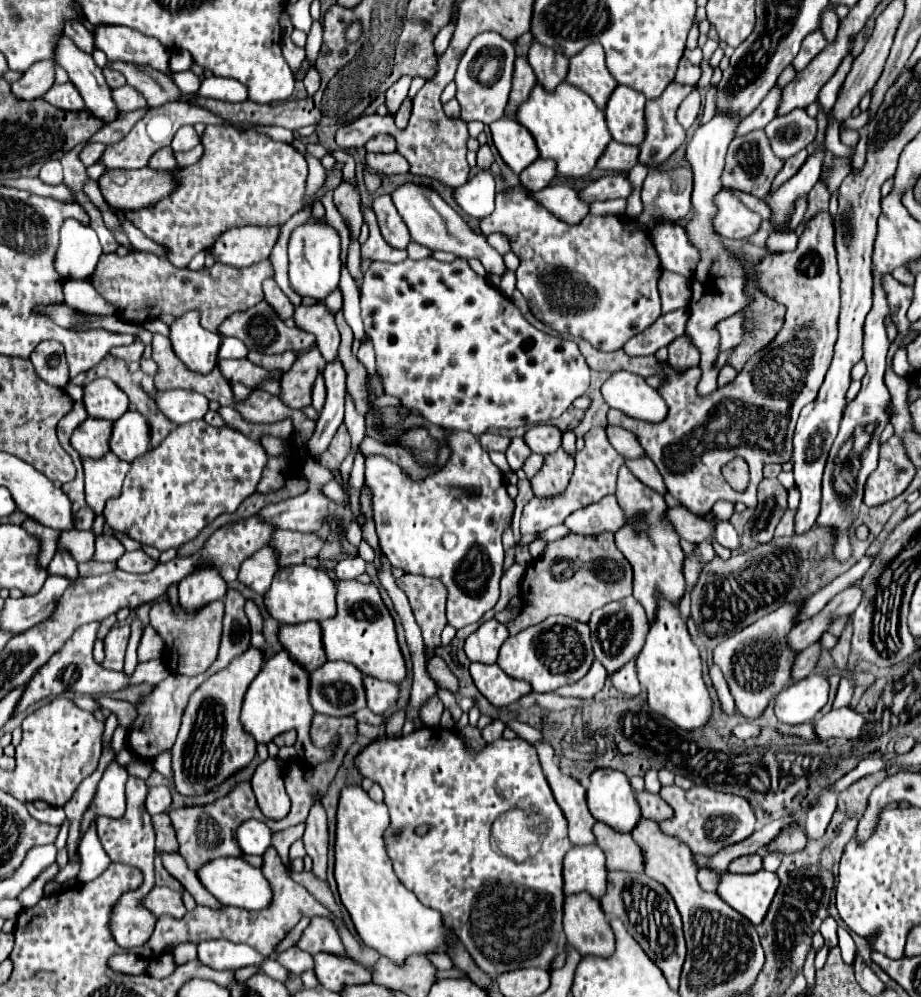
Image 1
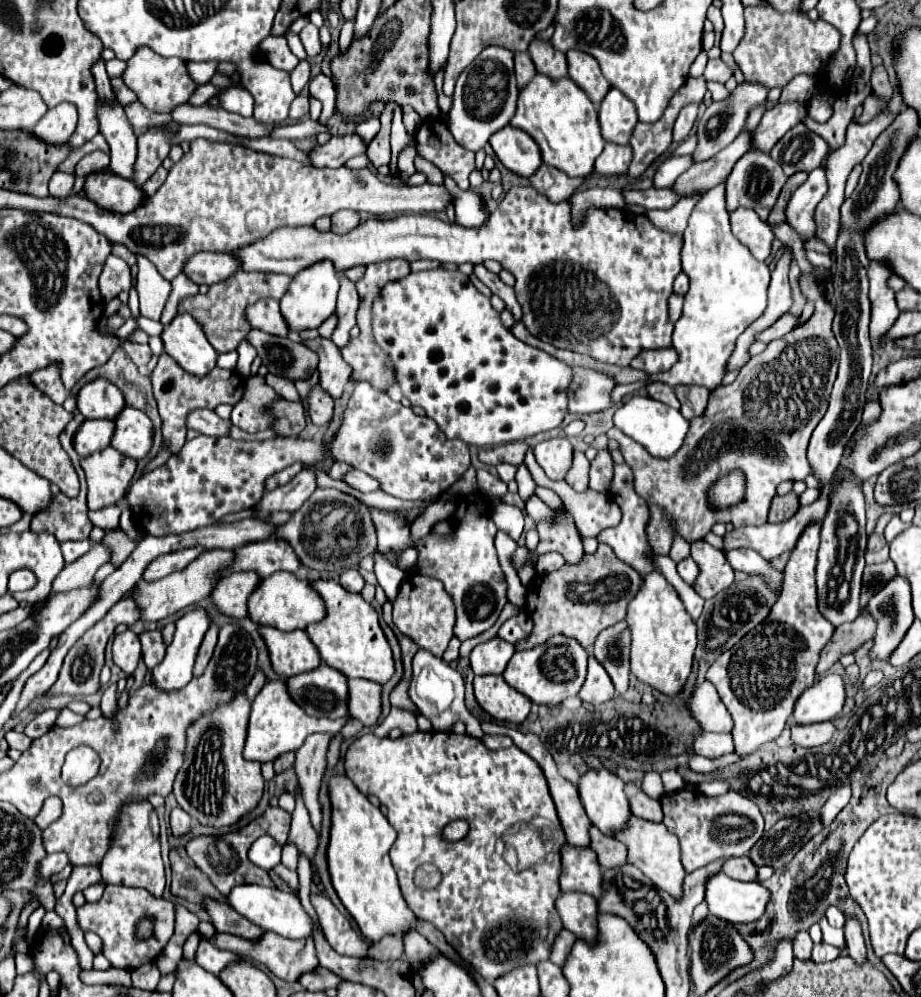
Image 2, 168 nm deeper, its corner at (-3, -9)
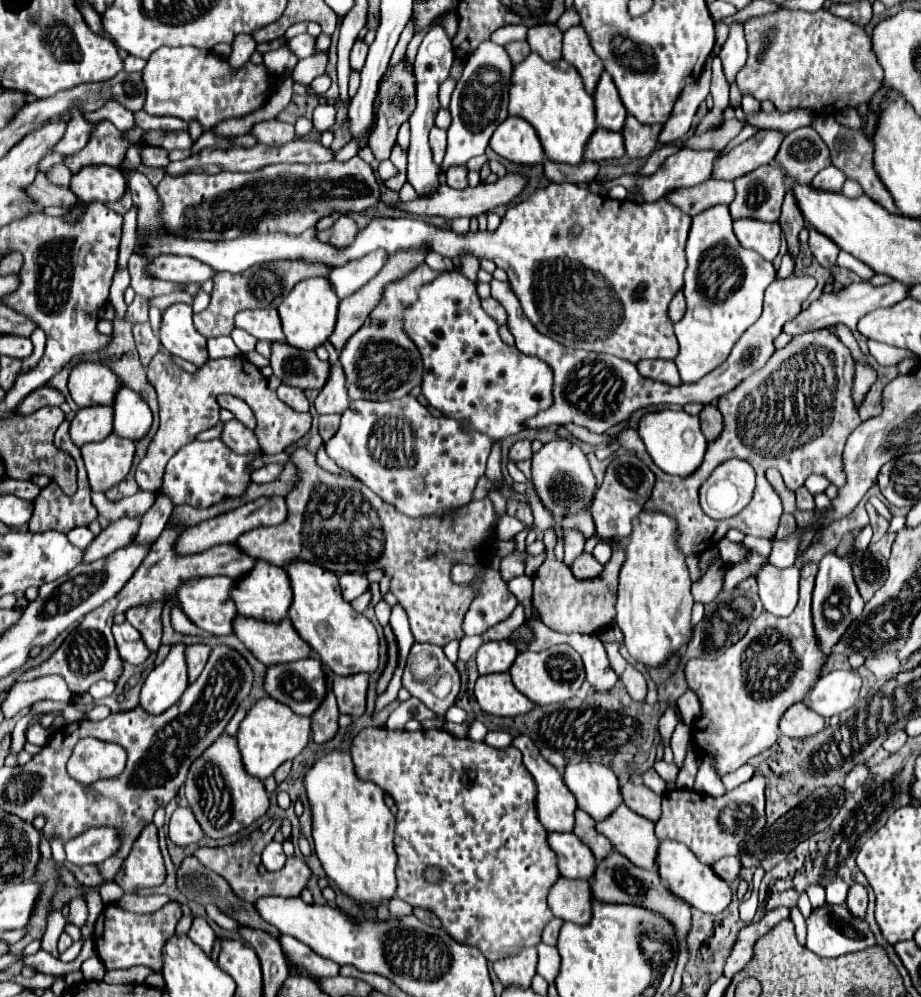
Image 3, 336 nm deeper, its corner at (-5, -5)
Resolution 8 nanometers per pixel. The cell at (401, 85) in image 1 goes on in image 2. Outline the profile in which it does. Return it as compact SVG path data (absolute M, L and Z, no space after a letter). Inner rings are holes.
M401 105L395 107L393 111L393 121L391 121L391 149L393 149L393 159L391 159L391 171L397 171L397 153L407 145L407 143L415 143L413 135L409 135L405 131L403 125L403 113L401 113Z

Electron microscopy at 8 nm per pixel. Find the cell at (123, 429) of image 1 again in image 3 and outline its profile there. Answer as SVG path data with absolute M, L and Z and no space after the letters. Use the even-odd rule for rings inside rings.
M121 385L115 393L113 399L113 417L115 417L115 427L113 431L117 435L123 435L127 439L141 439L149 427L151 427L151 409L149 405L129 387Z

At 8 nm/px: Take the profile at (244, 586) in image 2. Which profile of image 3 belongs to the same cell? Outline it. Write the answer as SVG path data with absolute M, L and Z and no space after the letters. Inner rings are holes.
M193 577L183 581L177 587L177 599L183 613L201 629L211 633L231 633L231 619L237 615L235 605L231 603L231 587L235 585L229 577Z

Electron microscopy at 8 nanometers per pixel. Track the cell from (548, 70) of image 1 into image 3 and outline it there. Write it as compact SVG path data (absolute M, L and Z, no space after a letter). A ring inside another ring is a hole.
M535 25L527 31L531 51L539 53L545 61L561 59L561 29L557 25Z

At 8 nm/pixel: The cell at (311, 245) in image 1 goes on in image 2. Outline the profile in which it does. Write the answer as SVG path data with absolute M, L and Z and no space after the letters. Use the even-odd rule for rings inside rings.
M329 259L317 261L311 267L305 267L297 275L291 277L291 285L281 297L281 313L293 331L301 329L317 329L325 317L335 313L335 301L337 301L337 291L339 291L339 279L333 263Z

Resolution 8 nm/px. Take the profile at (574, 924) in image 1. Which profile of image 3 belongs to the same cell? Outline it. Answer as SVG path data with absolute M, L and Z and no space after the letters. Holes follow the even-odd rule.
M559 877L549 889L547 901L555 917L577 925L587 925L591 921L591 897L589 881Z

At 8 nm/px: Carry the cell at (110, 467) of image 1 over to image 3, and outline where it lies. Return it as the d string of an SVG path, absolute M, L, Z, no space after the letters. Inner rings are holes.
M107 435L103 441L81 447L93 491L107 491L125 479L131 469L135 443L119 435Z

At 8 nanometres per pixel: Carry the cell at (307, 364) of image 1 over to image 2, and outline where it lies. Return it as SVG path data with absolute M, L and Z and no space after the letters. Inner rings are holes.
M315 383L309 389L309 395L307 395L305 403L307 403L309 417L311 417L311 421L317 427L331 421L331 415L333 415L333 399L329 397L329 393L319 383Z

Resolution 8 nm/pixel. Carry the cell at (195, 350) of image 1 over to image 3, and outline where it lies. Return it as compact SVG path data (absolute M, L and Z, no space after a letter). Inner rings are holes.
M173 303L165 309L159 339L167 353L187 359L201 367L207 361L207 339L193 325L193 311L185 303Z

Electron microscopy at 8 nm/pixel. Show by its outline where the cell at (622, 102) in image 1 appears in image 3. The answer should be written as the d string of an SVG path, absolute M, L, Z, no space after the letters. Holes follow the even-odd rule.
M603 71L597 87L595 87L595 117L597 125L609 131L621 131L623 123L627 119L627 111L617 95L617 87L613 85L611 75Z

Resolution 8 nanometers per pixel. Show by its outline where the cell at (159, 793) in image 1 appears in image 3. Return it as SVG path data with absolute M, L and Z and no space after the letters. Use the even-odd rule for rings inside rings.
M179 807L169 821L169 839L179 845L191 845L201 841L205 835L189 807Z

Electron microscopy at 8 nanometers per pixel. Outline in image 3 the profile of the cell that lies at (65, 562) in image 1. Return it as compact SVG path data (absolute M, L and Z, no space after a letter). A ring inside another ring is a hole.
M75 527L73 531L67 533L67 537L71 543L75 543L77 547L83 547L83 549L93 541L93 533L87 527Z

